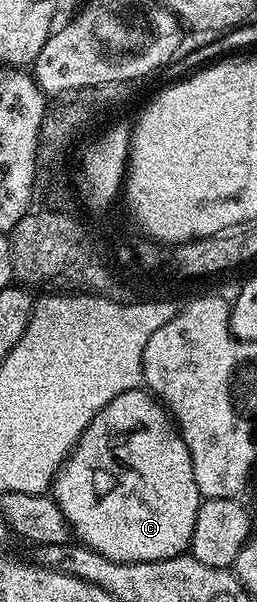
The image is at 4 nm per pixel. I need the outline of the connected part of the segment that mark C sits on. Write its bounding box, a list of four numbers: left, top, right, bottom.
[53,388,199,563]

